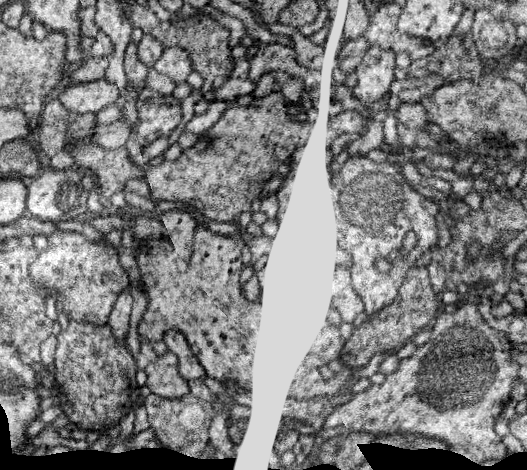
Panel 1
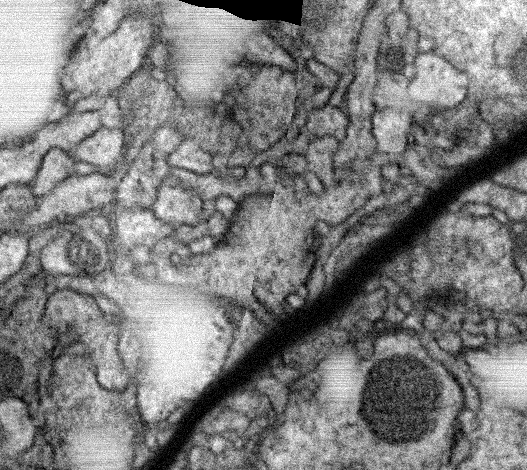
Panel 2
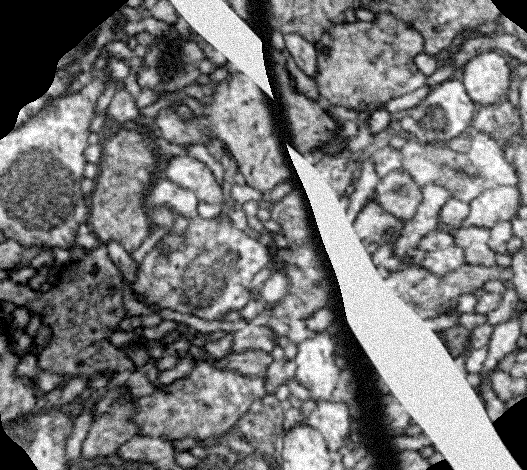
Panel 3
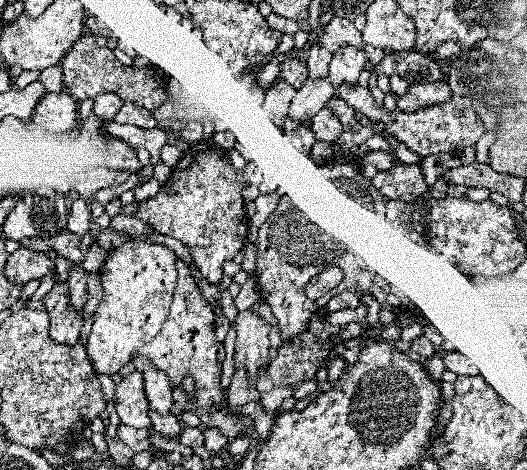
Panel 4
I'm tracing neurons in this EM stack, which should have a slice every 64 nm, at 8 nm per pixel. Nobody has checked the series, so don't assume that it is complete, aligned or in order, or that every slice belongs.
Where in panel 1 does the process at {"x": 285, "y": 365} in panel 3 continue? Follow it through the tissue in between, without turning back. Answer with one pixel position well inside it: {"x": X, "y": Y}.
{"x": 410, "y": 90}

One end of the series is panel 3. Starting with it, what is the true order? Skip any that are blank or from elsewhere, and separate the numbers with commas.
3, 1, 2, 4

